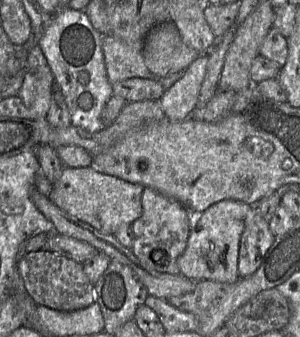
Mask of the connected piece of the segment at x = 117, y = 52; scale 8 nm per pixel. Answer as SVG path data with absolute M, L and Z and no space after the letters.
M111 35L104 36L102 48L110 83L114 85L129 78L143 78L157 81L168 90L181 79L183 73L175 73L167 77L155 75L145 63L144 44L145 40L129 44Z

